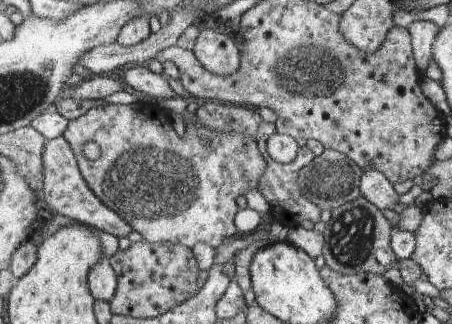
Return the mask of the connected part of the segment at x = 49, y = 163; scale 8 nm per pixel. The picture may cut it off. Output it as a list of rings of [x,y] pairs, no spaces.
[[[60,137],[53,141],[49,141],[44,153],[44,207],[53,214],[64,215],[73,218],[75,221],[99,228],[103,232],[114,235],[116,238],[129,236],[134,230],[121,215],[110,210],[99,198],[97,194],[91,190],[89,182],[85,180],[85,176],[81,173],[77,158],[69,145],[69,142]]]

